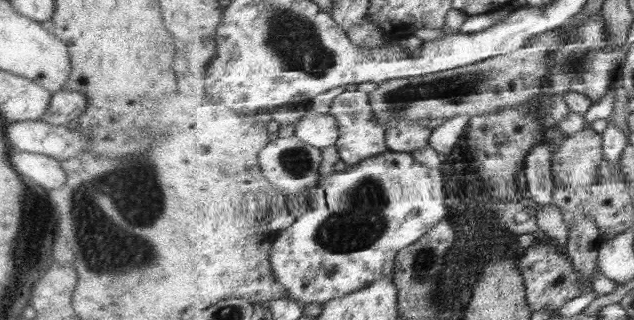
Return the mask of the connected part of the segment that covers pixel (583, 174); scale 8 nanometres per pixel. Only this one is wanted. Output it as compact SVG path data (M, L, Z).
M585 128L566 137L560 149L552 156L552 177L557 190L564 187L591 186L598 183L600 170L605 159L603 134L594 128Z

